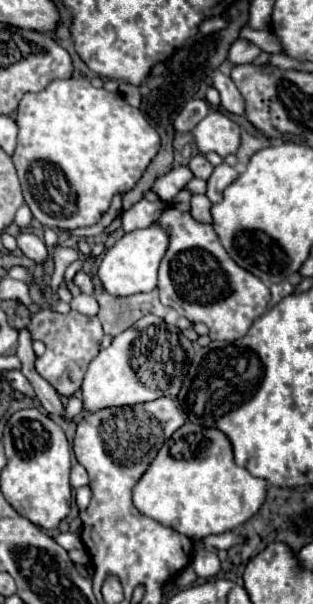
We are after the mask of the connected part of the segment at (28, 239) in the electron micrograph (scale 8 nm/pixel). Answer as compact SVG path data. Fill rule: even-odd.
M19 232L19 234L17 234L17 244L19 244L19 248L23 250L23 254L25 254L27 258L31 258L37 266L45 268L45 264L47 264L47 260L49 260L49 252L47 252L47 246L45 246L43 240L39 242L39 238L37 238L35 234Z

